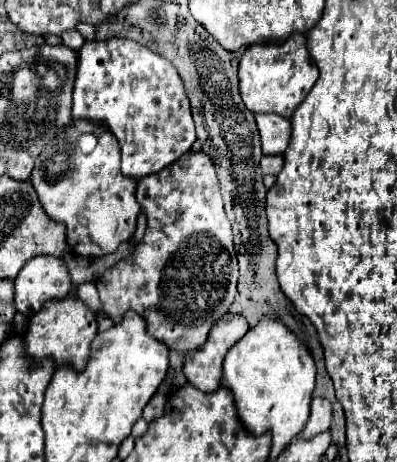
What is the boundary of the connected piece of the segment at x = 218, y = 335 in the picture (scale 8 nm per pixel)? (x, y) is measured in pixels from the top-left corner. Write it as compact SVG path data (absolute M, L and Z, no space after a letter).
M225 314L223 320L211 328L205 346L199 348L199 352L189 352L185 356L183 372L187 382L203 392L215 392L221 386L225 354L241 340L243 334L247 334L247 330L249 326L243 316Z

